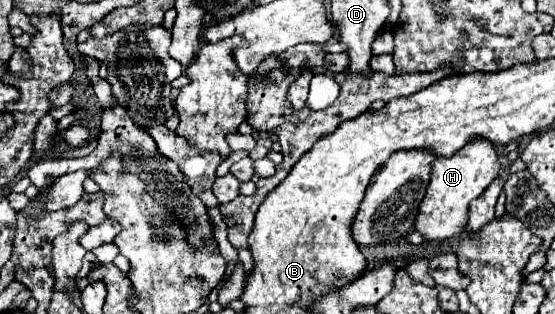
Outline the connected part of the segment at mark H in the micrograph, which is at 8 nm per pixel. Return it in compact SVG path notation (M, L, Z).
M474 139L452 157L438 157L432 165L432 179L418 207L414 229L426 241L446 241L460 235L460 227L468 221L468 205L480 197L484 189L498 177L500 163L494 145L486 139Z

